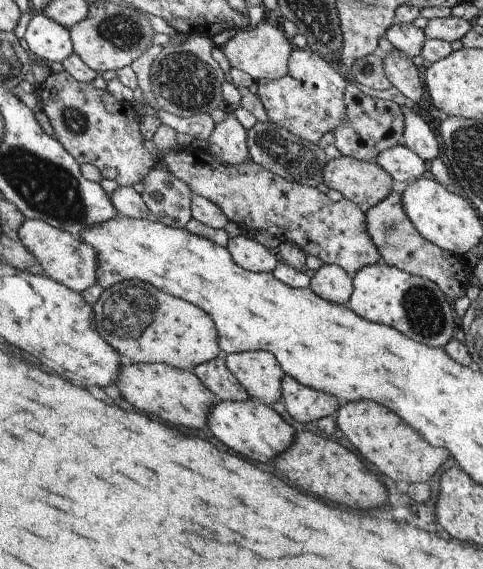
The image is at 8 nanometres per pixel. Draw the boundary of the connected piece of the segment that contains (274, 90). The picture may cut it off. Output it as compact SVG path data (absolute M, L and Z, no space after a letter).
M295 47L289 56L288 72L279 79L257 81L257 95L267 117L280 128L315 145L326 132L335 131L347 115L345 88L348 81L322 57L306 48Z

